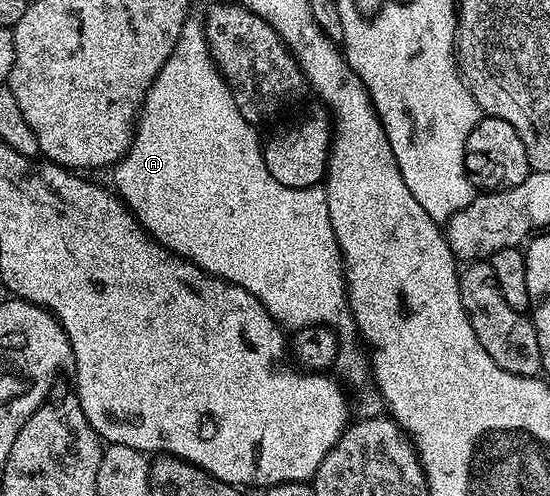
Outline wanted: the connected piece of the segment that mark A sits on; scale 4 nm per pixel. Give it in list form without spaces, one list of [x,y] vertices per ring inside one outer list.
[[[189,17],[181,29],[181,37],[177,37],[177,45],[173,45],[173,53],[169,53],[169,59],[165,61],[165,65],[161,65],[161,71],[157,73],[153,85],[147,91],[146,99],[143,100],[141,118],[135,129],[135,137],[131,140],[131,148],[118,163],[114,164],[113,170],[110,172],[110,174],[112,173],[111,179],[115,182],[116,188],[114,187],[114,190],[117,192],[118,198],[129,208],[131,214],[139,220],[140,228],[150,238],[152,235],[155,241],[166,247],[168,251],[172,251],[174,255],[180,255],[183,259],[190,259],[202,271],[207,271],[210,275],[216,275],[219,279],[225,279],[241,289],[253,293],[253,297],[257,297],[257,301],[261,301],[261,305],[265,305],[265,309],[275,318],[280,327],[284,329],[327,327],[334,331],[339,342],[333,368],[334,374],[340,380],[348,379],[357,390],[363,391],[366,389],[367,383],[369,387],[370,358],[368,352],[361,346],[361,336],[355,330],[355,318],[351,316],[351,306],[347,300],[347,280],[343,266],[343,255],[339,252],[337,237],[333,233],[333,225],[329,221],[329,201],[326,190],[319,185],[314,187],[286,187],[277,182],[265,165],[261,138],[259,139],[259,135],[255,131],[258,130],[252,124],[247,123],[245,117],[241,117],[235,104],[235,96],[227,88],[223,74],[215,68],[215,62],[211,60],[211,54],[203,36],[202,18]]]

